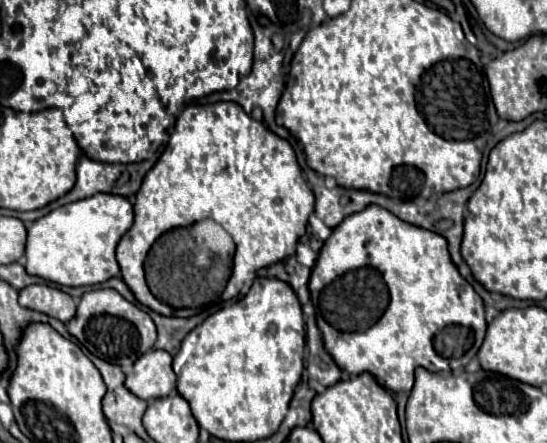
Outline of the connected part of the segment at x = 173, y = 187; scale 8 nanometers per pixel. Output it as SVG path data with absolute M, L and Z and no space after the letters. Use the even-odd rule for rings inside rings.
M238 103L188 105L176 121L166 151L146 173L136 193L134 225L116 249L122 279L144 307L160 315L170 315L170 307L150 295L143 261L154 242L166 231L212 219L220 223L236 243L232 274L222 299L242 299L250 290L258 269L294 255L312 211L314 193L302 177L294 149L286 139L246 115Z

